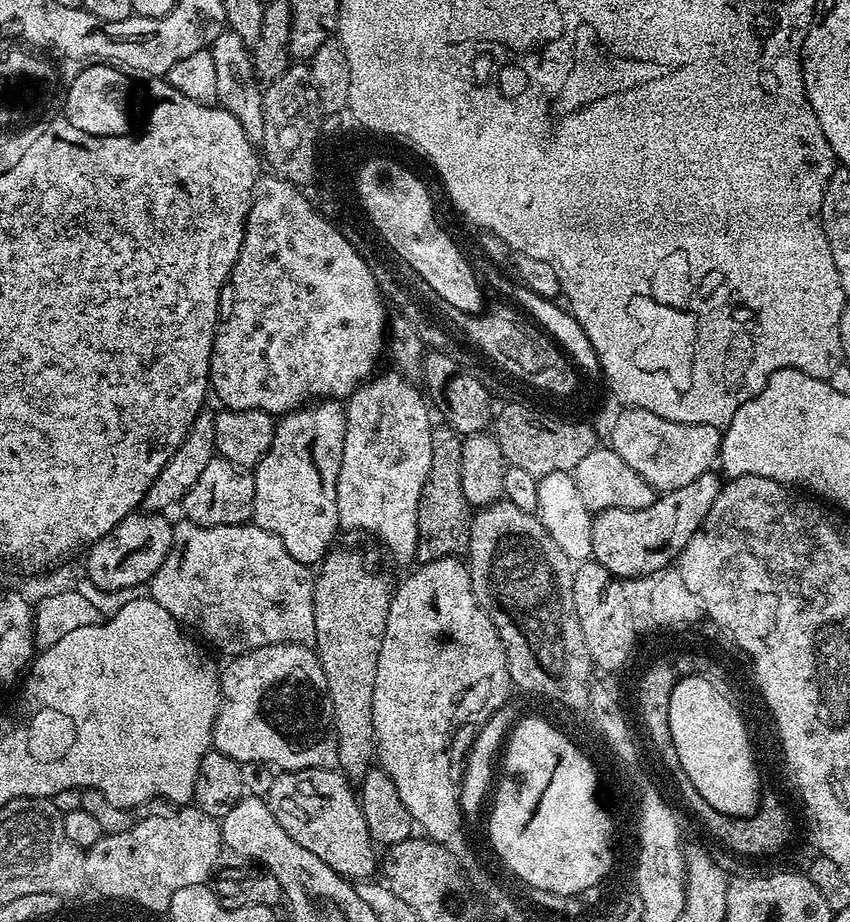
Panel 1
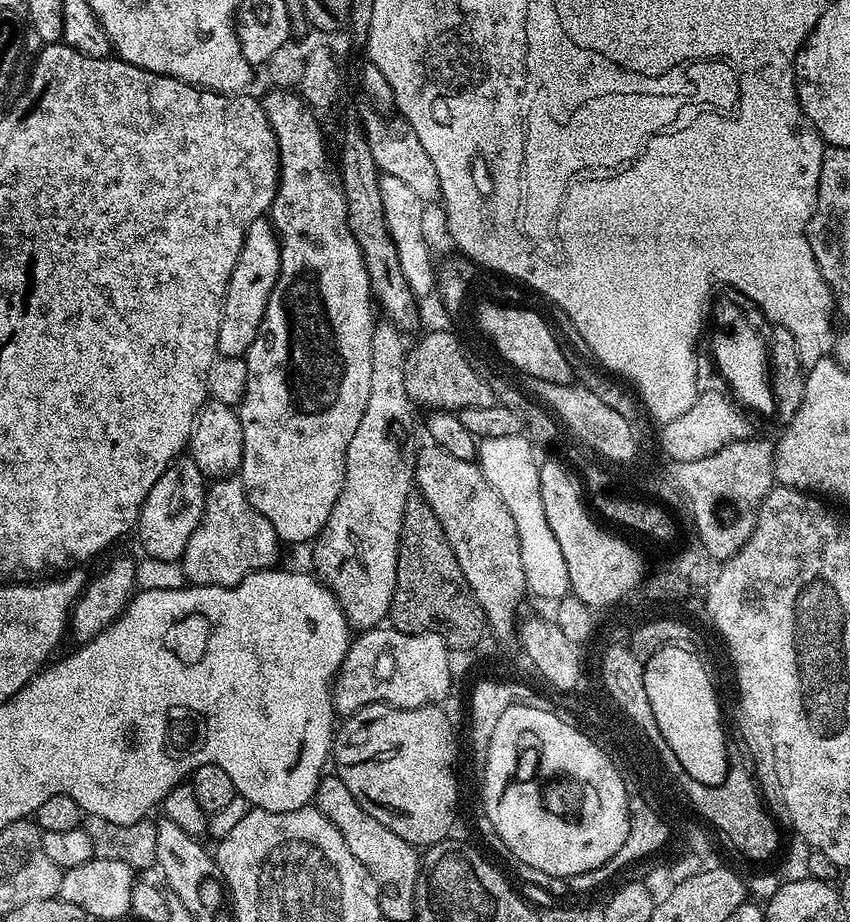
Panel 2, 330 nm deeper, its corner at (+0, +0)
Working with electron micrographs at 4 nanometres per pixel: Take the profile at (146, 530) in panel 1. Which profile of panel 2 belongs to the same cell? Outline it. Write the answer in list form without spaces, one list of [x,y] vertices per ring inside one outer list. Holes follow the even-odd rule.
[[[177,458],[173,460],[172,465],[154,482],[154,490],[146,498],[146,502],[140,511],[138,521],[138,533],[140,532],[140,544],[144,547],[142,550],[144,556],[153,556],[159,560],[179,561],[186,550],[186,542],[190,542],[190,534],[198,526],[198,522],[204,513],[204,493],[206,491],[206,477],[202,470],[190,458]]]

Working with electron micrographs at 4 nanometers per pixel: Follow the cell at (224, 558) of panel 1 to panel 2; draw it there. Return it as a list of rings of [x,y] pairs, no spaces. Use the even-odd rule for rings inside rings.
[[[216,478],[204,493],[204,513],[186,542],[182,557],[184,578],[189,585],[209,584],[229,588],[259,568],[271,568],[280,556],[282,541],[274,526],[250,502],[238,478]]]

